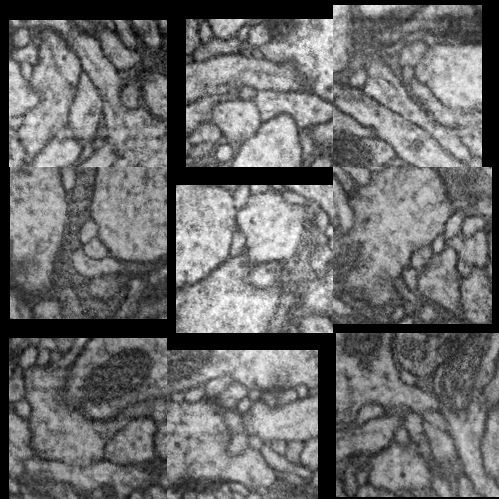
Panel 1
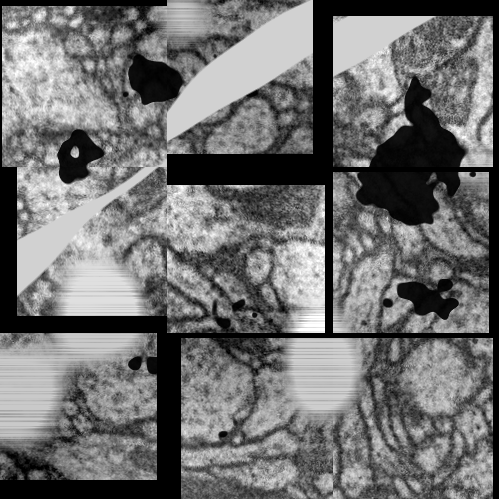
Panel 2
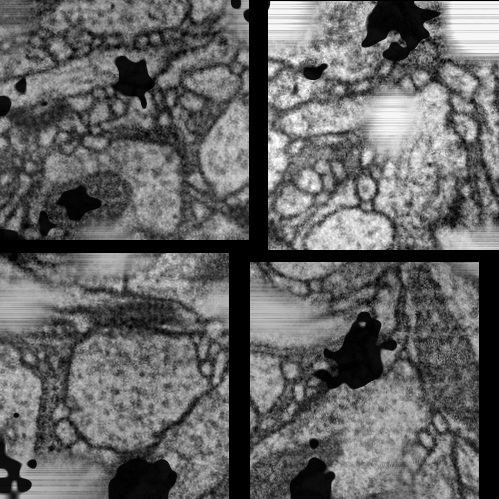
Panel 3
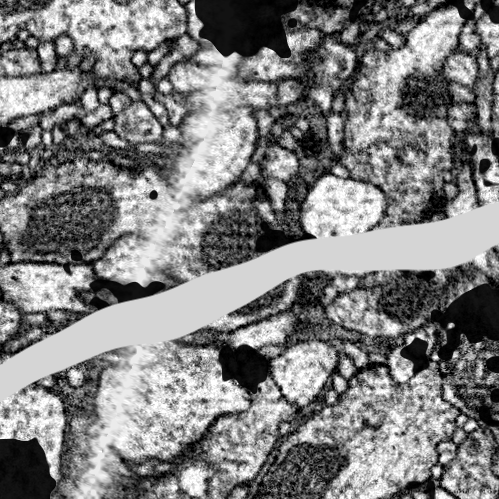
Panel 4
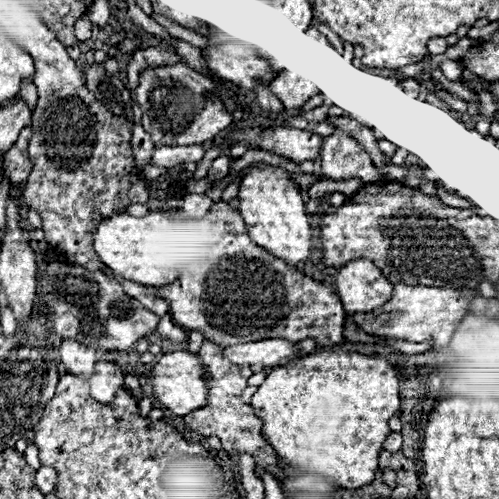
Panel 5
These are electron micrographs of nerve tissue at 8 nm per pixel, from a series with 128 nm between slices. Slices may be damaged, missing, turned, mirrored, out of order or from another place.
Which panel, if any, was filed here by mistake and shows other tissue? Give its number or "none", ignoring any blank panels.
none

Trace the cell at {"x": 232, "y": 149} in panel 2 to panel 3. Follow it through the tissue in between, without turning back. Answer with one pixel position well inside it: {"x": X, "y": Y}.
{"x": 235, "y": 151}

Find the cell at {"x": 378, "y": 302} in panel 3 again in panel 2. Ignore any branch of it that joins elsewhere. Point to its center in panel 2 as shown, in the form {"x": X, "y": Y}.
{"x": 409, "y": 235}

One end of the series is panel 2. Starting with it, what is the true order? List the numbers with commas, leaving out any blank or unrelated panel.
2, 1, 3, 4, 5

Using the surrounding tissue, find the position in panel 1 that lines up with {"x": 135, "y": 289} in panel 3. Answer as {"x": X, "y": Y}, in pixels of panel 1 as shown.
{"x": 165, "y": 457}

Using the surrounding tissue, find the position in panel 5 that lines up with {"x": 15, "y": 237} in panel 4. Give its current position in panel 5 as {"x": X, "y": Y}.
{"x": 468, "y": 254}

